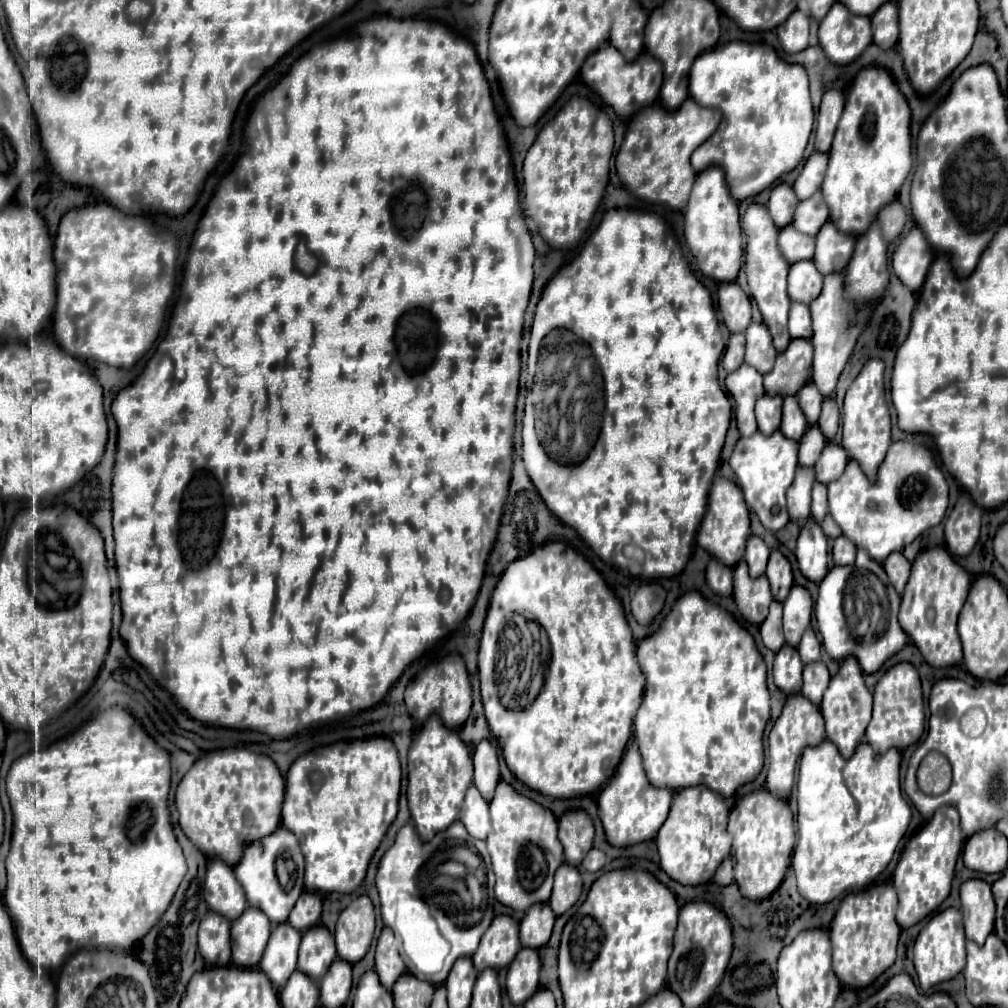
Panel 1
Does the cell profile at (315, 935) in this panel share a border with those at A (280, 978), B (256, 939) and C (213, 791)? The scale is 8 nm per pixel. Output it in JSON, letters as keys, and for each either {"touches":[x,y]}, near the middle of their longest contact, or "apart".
{"A":{"touches":[298,953]},"B":"apart","C":"apart"}

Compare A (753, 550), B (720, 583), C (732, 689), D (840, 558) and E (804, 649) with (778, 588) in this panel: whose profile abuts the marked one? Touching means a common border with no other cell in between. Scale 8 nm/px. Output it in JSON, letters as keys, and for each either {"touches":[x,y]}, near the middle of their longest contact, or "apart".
{"A":{"touches":[767,562]},"B":"apart","C":"apart","D":"apart","E":"apart"}

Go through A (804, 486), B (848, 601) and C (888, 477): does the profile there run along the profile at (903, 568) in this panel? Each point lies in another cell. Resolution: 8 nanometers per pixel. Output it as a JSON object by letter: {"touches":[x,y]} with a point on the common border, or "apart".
{"A":"apart","B":{"touches":[889,580]},"C":{"touches":[892,553]}}

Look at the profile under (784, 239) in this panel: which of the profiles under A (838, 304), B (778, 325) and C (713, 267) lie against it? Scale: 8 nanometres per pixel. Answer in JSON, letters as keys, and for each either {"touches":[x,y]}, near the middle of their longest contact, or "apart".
{"A":"apart","B":{"touches":[780,251]},"C":"apart"}

